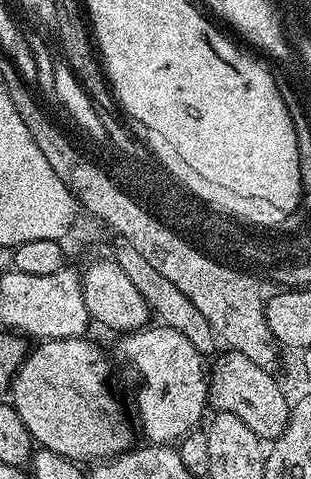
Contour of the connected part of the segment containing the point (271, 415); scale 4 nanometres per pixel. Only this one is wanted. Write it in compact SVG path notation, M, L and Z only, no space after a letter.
M231 349L225 350L223 353L215 356L214 362L211 364L210 374L207 376L208 383L208 401L216 411L225 411L226 413L234 413L234 417L242 417L242 421L246 421L246 425L250 425L250 429L254 429L254 433L262 441L275 441L276 438L288 427L288 417L290 414L290 399L284 396L284 391L280 388L280 383L275 378L273 372L266 369L258 369L258 365L254 365L254 361L250 361L250 357L242 357L242 353Z

